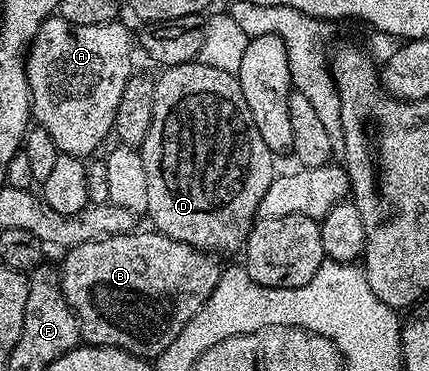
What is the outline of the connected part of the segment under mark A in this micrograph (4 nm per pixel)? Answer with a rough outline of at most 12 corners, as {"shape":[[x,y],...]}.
{"shape":[[121,20],[42,22],[31,114],[61,154],[114,133],[135,73]]}

